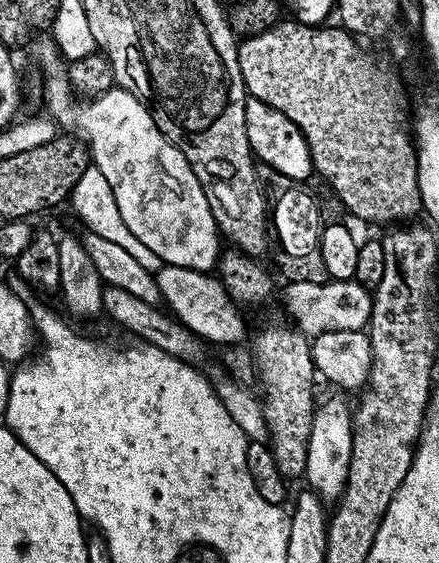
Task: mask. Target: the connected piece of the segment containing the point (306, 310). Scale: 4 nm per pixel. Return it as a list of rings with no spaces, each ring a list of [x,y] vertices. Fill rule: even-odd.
[[[333,279],[326,283],[298,281],[288,283],[285,288],[284,307],[295,330],[306,336],[315,337],[324,331],[363,331],[372,318],[373,292],[355,279]]]

